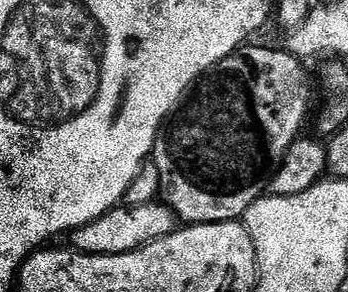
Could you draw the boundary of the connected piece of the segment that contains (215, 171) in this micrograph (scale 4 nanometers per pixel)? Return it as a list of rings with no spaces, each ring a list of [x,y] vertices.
[[[243,45],[239,47],[237,51],[234,51],[228,57],[224,57],[224,61],[220,61],[211,71],[207,71],[196,84],[196,91],[199,91],[199,95],[194,100],[191,98],[163,126],[154,142],[152,161],[156,165],[156,169],[160,169],[161,202],[165,203],[173,211],[175,220],[181,221],[183,224],[233,223],[241,220],[245,216],[246,210],[257,199],[261,199],[263,195],[267,194],[272,177],[280,169],[280,165],[284,161],[288,149],[292,149],[294,142],[303,134],[302,126],[305,125],[306,118],[310,115],[310,75],[306,72],[307,64],[303,60],[297,59],[295,55],[291,55],[285,49],[279,49],[277,51],[274,47],[250,46]]]

